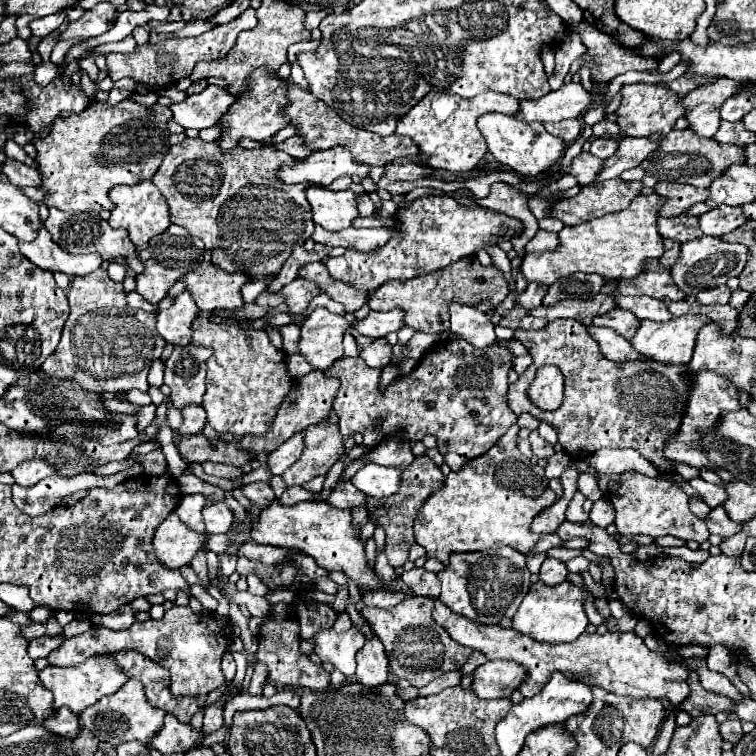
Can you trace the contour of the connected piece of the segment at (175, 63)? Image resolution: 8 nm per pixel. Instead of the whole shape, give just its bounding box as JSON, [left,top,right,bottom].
[106,7,258,91]

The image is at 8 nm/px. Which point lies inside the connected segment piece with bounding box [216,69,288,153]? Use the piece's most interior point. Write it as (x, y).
(257, 115)

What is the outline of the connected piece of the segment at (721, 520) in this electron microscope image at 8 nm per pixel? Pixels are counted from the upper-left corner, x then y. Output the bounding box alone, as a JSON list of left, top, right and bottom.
[704,505,742,537]

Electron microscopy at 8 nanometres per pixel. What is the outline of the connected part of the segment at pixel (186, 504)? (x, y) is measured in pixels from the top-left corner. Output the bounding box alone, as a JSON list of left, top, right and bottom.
[176,493,210,533]

